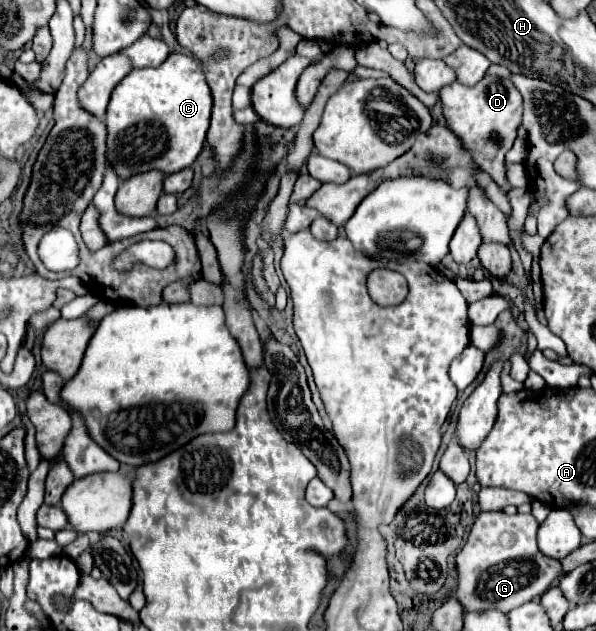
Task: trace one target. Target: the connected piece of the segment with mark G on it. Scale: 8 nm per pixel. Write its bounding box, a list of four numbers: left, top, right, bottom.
[456,511,562,613]

